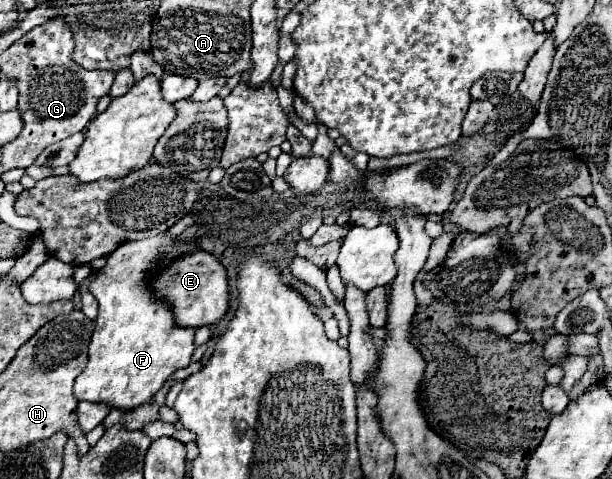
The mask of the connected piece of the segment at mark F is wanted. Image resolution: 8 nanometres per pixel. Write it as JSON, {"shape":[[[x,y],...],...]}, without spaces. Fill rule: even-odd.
{"shape":[[[159,234],[147,240],[125,242],[107,258],[107,264],[91,282],[91,294],[99,302],[99,314],[89,342],[87,368],[77,376],[73,386],[77,400],[135,410],[151,404],[175,370],[189,366],[195,350],[195,330],[175,326],[171,310],[151,294],[147,282],[155,266],[167,264],[155,260],[169,260],[191,250],[197,250],[193,240],[179,242],[177,236]]]}

